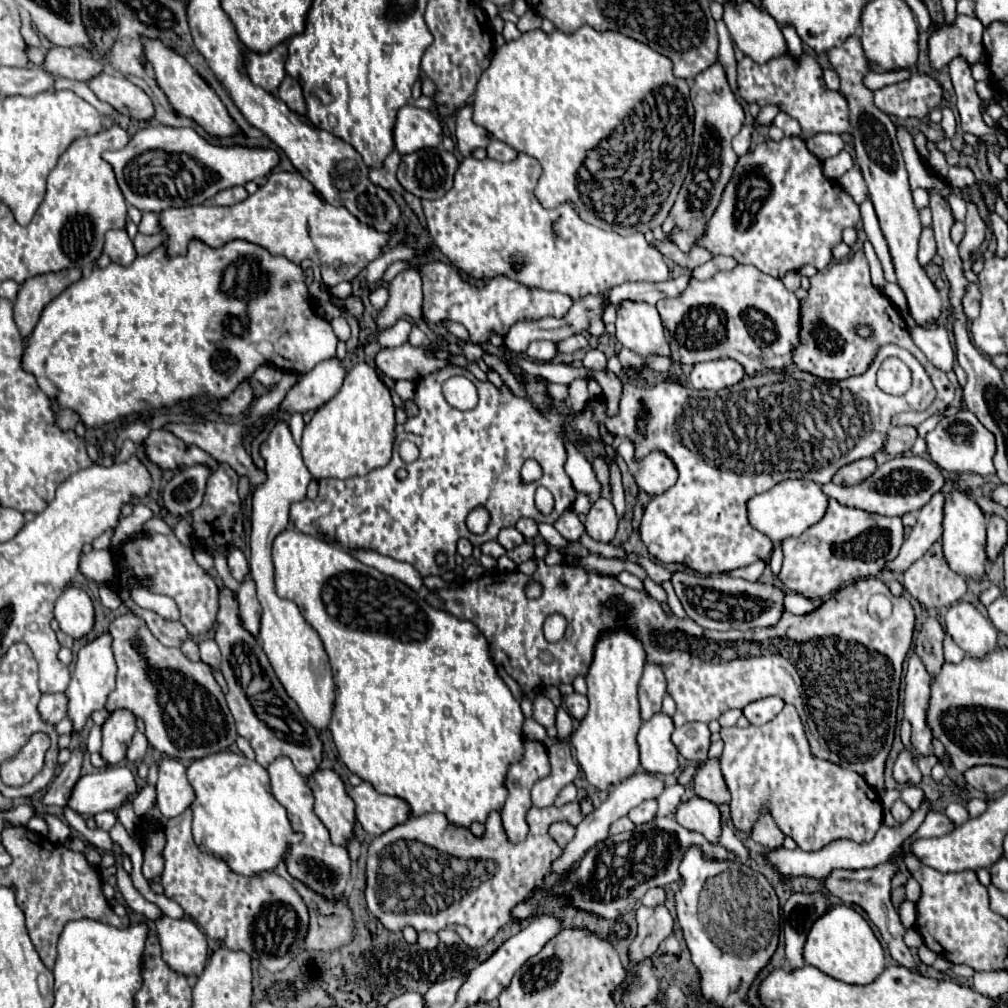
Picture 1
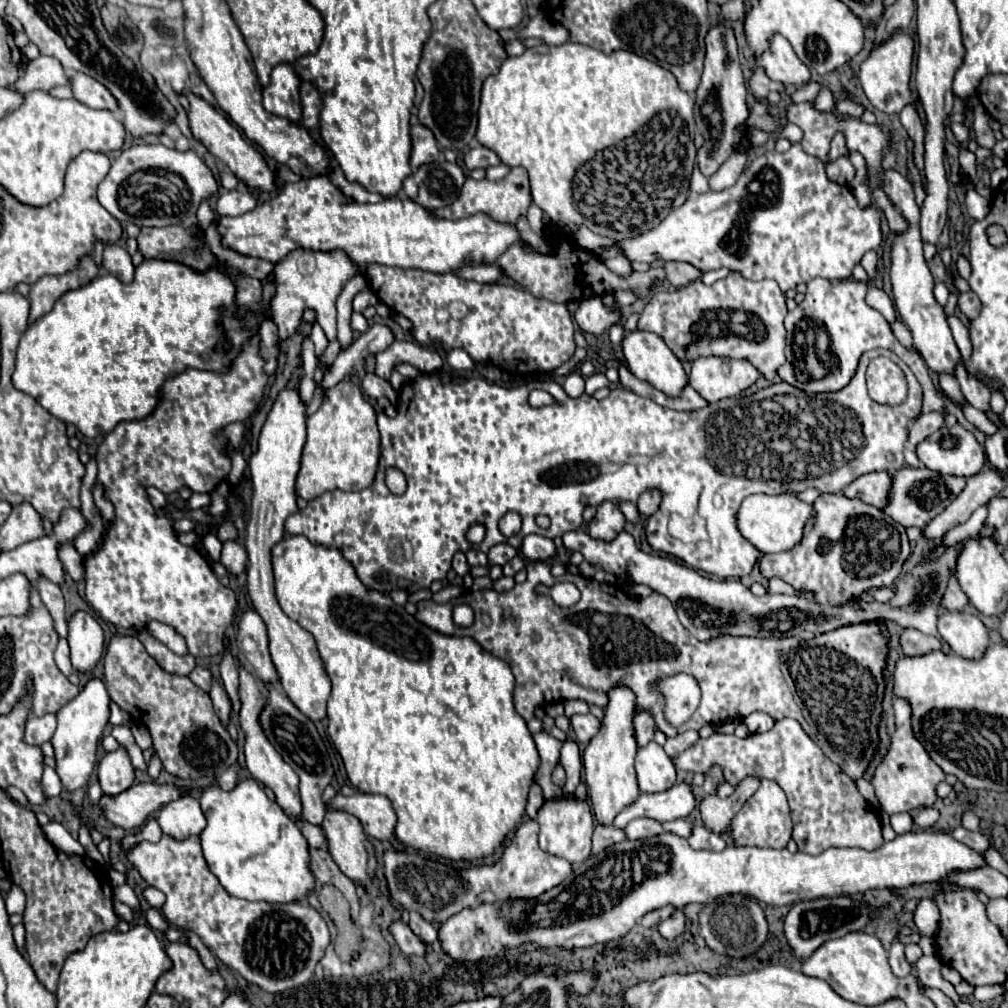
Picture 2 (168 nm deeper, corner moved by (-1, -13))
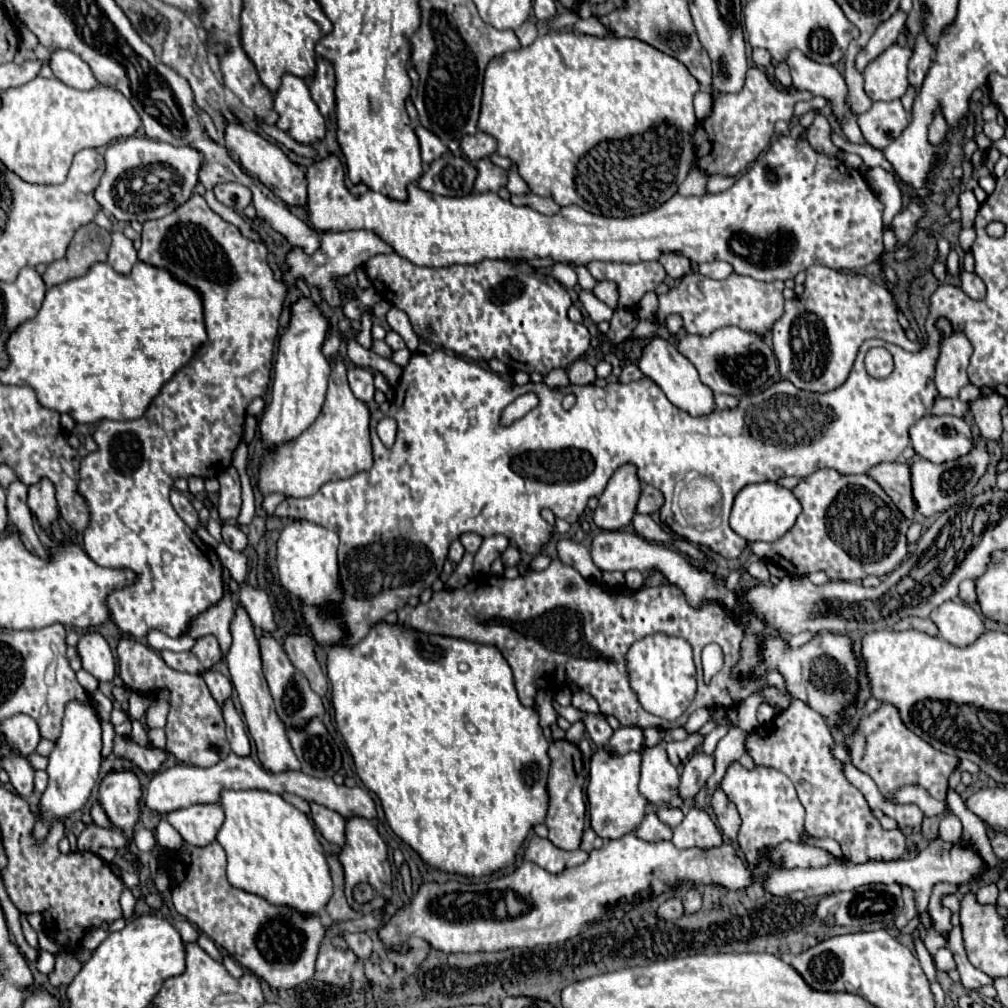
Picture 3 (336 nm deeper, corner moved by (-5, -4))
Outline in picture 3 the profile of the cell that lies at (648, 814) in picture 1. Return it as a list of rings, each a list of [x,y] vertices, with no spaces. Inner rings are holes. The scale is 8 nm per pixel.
[[[653,811],[645,815],[643,823],[637,827],[635,835],[643,841],[669,841],[671,839],[671,827],[667,827]]]

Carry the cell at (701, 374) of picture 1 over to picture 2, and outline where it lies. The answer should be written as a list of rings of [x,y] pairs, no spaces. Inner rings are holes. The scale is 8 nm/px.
[[[697,358],[691,364],[689,384],[707,402],[719,402],[723,398],[739,396],[757,378],[759,372],[747,360]]]

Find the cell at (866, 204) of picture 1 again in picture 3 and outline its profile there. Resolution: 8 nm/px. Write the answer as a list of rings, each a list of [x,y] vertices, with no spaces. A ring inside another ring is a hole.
[[[793,49],[789,51],[789,57],[787,57],[787,65],[791,69],[791,77],[793,77],[793,87],[799,89],[799,91],[809,91],[811,95],[819,95],[823,99],[827,99],[827,103],[831,105],[833,113],[835,113],[835,119],[843,131],[843,135],[851,141],[851,143],[865,143],[861,131],[859,131],[859,125],[857,125],[857,113],[851,111],[851,107],[847,105],[847,85],[845,85],[845,79],[843,75],[833,67],[833,65],[821,65],[821,63],[815,63],[811,59],[807,59],[801,51]]]

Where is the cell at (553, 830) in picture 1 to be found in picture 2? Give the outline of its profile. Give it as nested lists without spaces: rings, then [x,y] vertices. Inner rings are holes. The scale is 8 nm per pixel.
[[[573,798],[543,802],[537,822],[541,826],[539,846],[579,866],[567,880],[539,898],[495,906],[485,904],[449,918],[449,922],[439,926],[439,940],[449,956],[457,960],[479,960],[483,956],[495,956],[505,948],[517,948],[527,940],[537,942],[541,948],[593,946],[625,936],[643,914],[667,904],[679,910],[687,904],[707,904],[727,894],[749,894],[761,902],[785,906],[825,896],[859,894],[873,888],[893,890],[939,882],[951,872],[969,872],[986,865],[983,854],[959,844],[947,832],[930,829],[901,834],[871,852],[863,848],[829,848],[819,856],[809,856],[801,852],[791,854],[789,850],[745,846],[727,846],[723,852],[711,852],[695,850],[685,838],[663,832],[645,840],[625,840],[591,856],[595,822],[587,802],[577,802]],[[627,874],[631,878],[635,876],[635,884],[629,892]]]

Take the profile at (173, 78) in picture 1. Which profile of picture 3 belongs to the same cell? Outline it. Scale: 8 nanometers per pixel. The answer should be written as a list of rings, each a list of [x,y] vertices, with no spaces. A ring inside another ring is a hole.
[[[229,123],[225,131],[225,145],[227,145],[229,155],[245,169],[245,173],[249,173],[253,179],[273,189],[275,195],[281,197],[287,205],[293,205],[293,207],[307,205],[307,177],[303,169],[297,163],[293,163],[275,143],[265,141],[261,135],[253,131],[247,131],[243,125]]]

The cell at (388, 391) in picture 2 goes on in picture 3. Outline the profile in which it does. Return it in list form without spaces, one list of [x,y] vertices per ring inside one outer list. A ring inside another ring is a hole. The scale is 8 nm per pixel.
[[[353,367],[347,371],[347,379],[349,379],[349,385],[351,385],[351,391],[353,395],[363,401],[363,403],[369,403],[373,399],[373,393],[375,393],[375,387],[373,387],[373,373],[369,369],[363,369],[363,367]]]

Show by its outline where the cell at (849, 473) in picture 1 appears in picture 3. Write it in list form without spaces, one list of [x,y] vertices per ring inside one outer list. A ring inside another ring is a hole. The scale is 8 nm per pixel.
[[[881,463],[869,475],[893,499],[897,509],[907,517],[915,517],[915,499],[911,495],[911,467],[907,463]]]

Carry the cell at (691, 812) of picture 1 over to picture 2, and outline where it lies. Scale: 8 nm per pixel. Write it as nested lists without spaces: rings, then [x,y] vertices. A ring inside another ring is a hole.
[[[683,818],[671,820],[671,822],[663,822],[663,828],[665,828],[667,832],[673,832],[673,834],[683,836],[683,838],[689,838],[689,836],[693,834],[693,822],[683,820]]]

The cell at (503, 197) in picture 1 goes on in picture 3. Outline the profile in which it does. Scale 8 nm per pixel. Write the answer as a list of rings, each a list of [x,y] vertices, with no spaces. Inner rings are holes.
[[[481,159],[477,163],[477,179],[475,179],[475,191],[499,191],[503,185],[507,185],[507,171],[493,165],[489,159]]]

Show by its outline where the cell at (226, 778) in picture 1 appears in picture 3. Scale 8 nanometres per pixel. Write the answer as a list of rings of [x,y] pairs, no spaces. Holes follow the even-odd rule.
[[[249,789],[249,791],[223,791],[221,807],[225,811],[225,823],[219,829],[217,841],[227,853],[227,879],[233,887],[259,895],[271,905],[285,905],[301,915],[317,915],[325,909],[333,895],[333,883],[329,865],[323,855],[323,847],[315,837],[311,819],[287,803],[281,795]]]

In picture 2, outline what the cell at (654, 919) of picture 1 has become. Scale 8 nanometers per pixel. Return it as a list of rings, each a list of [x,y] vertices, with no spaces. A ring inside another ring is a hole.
[[[675,910],[671,918],[663,920],[663,924],[657,926],[657,932],[659,932],[665,940],[675,940],[675,938],[683,932],[683,928],[685,928],[685,916],[683,916],[683,912]]]

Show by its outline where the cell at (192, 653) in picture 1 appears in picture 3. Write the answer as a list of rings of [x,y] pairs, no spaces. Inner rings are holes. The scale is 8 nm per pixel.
[[[205,671],[203,673],[203,679],[205,679],[205,683],[207,683],[207,687],[209,687],[209,691],[211,691],[211,695],[213,695],[213,699],[219,703],[219,705],[223,705],[227,699],[231,699],[231,681],[227,679],[227,677],[223,677],[221,673],[217,673],[217,671]]]

